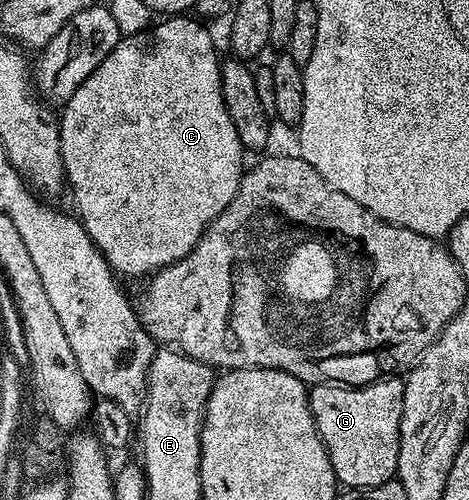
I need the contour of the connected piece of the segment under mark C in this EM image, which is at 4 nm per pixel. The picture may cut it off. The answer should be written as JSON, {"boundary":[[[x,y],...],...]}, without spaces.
{"boundary":[[[167,16],[156,24],[152,30],[143,30],[140,34],[120,37],[119,43],[97,64],[97,68],[87,77],[85,84],[73,92],[73,96],[62,103],[59,119],[59,143],[63,153],[63,172],[66,185],[71,186],[75,197],[77,217],[83,223],[85,232],[93,244],[103,253],[103,258],[116,275],[143,274],[150,275],[163,266],[173,264],[186,256],[201,240],[211,221],[219,215],[233,200],[239,182],[245,173],[243,157],[245,151],[241,140],[237,140],[237,128],[229,120],[229,111],[225,108],[225,96],[221,96],[221,54],[215,51],[215,42],[211,34],[202,26],[202,21],[191,16]]]}

